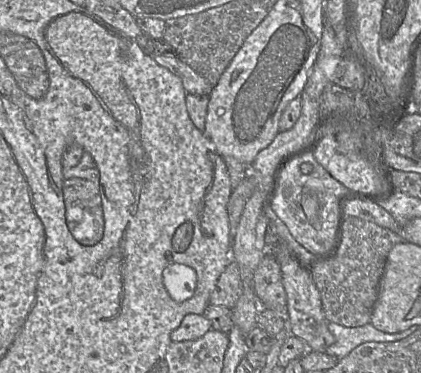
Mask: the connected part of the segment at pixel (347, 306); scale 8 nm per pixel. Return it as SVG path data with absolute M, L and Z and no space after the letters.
M347 216L335 251L327 257L319 257L311 267L311 274L320 292L322 307L329 322L345 327L358 327L371 322L388 254L396 244L403 241L404 238L396 232L358 217Z

